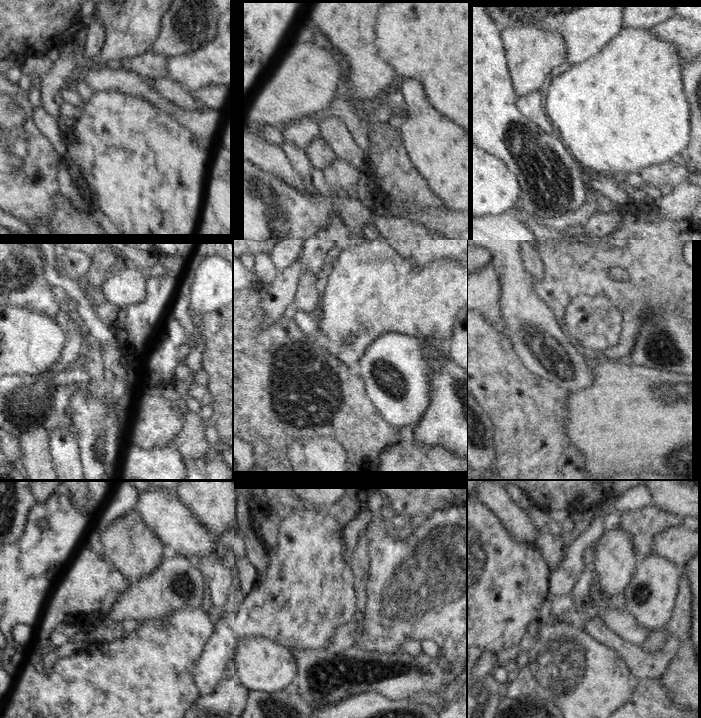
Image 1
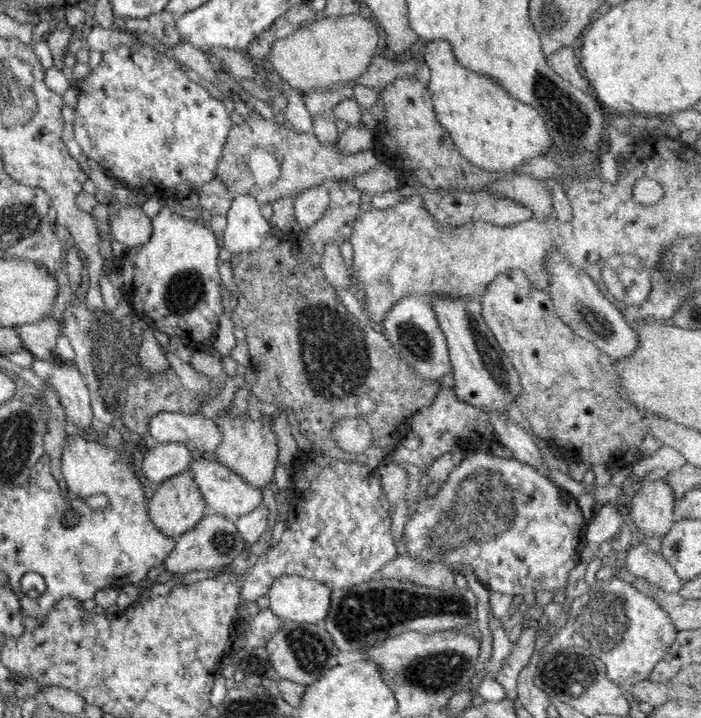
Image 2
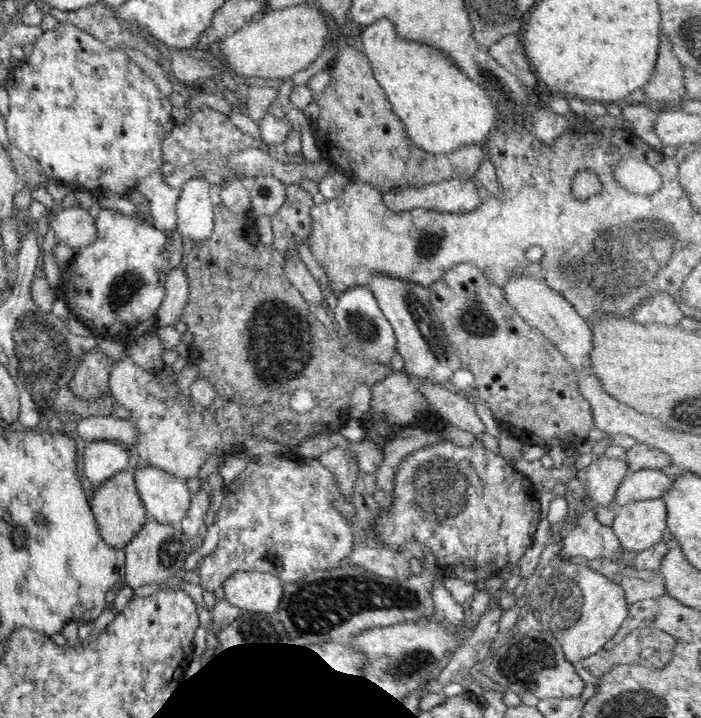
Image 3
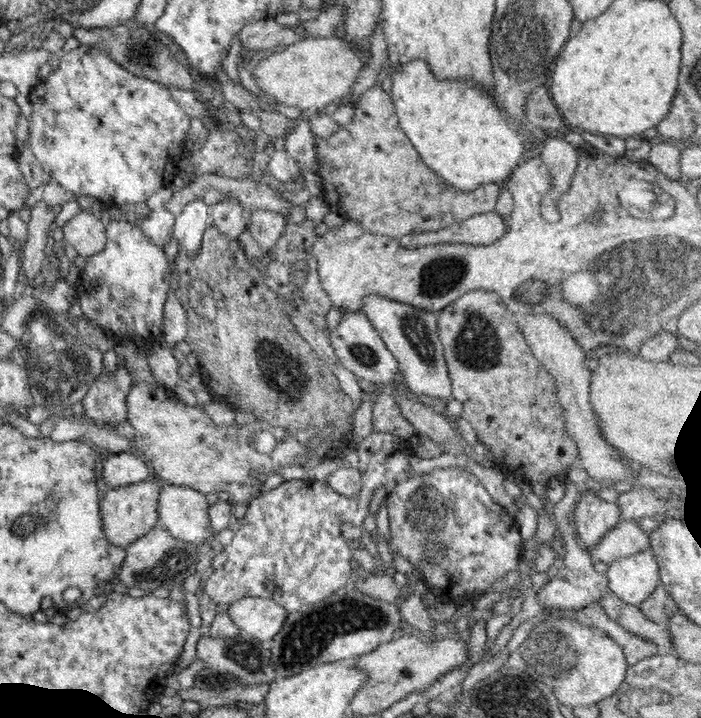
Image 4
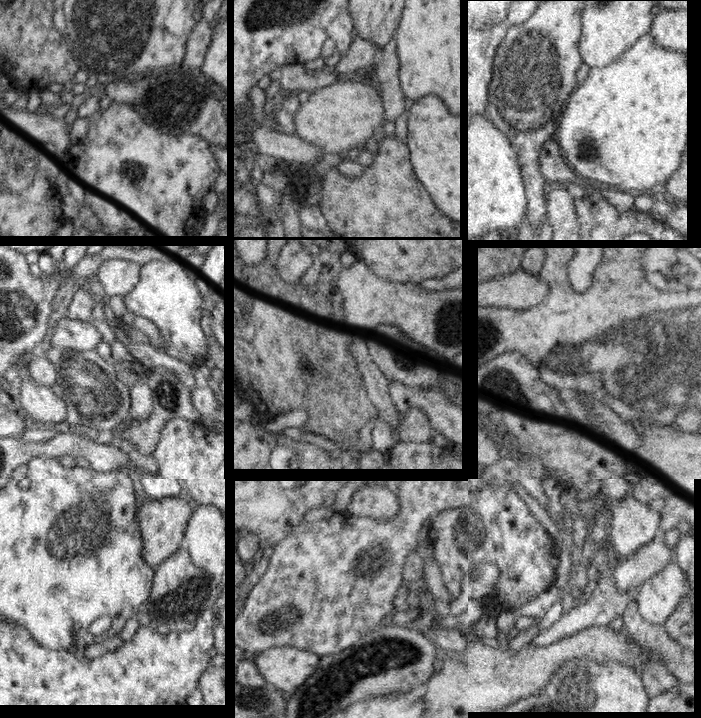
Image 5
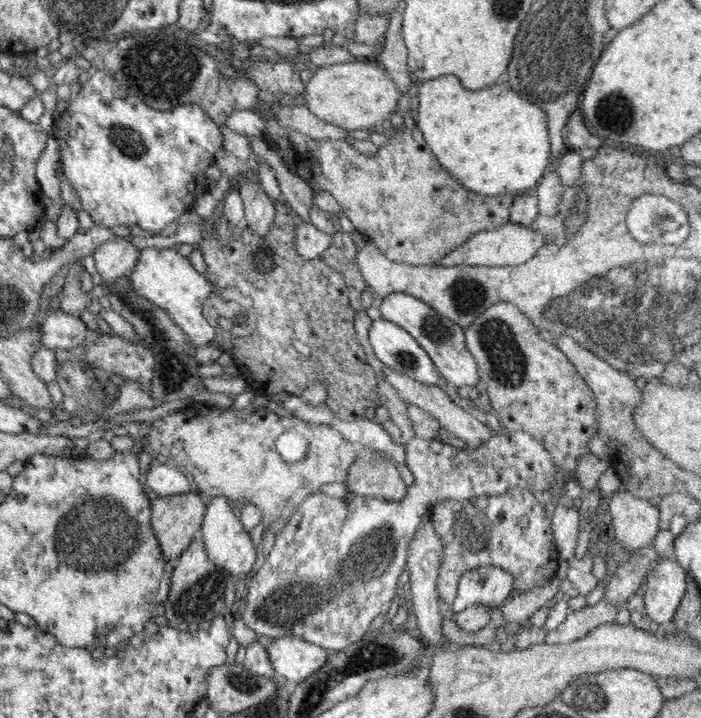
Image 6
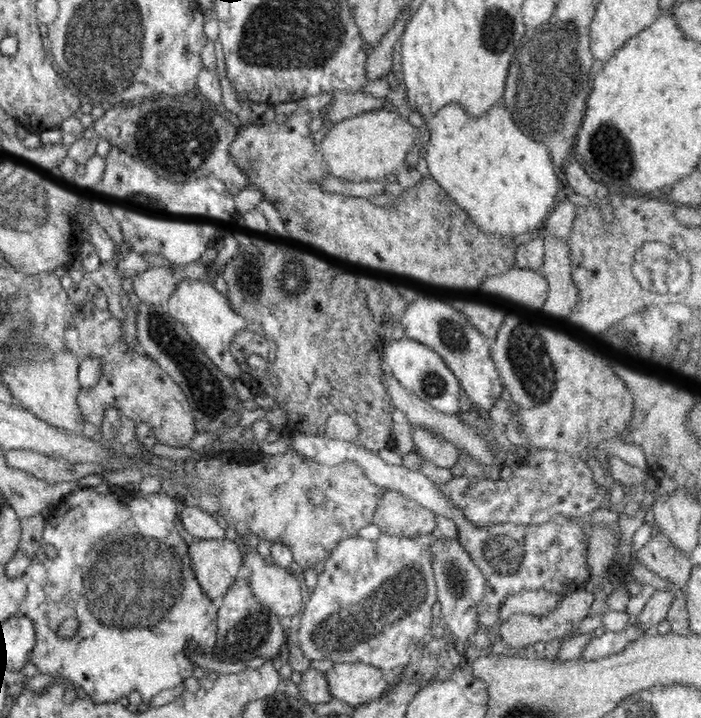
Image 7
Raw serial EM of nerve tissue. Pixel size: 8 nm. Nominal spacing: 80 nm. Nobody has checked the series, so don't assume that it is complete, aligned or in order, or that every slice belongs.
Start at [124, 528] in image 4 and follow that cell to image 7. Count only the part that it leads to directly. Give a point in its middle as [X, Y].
[216, 562]

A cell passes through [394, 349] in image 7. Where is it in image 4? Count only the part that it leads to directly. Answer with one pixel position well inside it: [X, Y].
[358, 345]

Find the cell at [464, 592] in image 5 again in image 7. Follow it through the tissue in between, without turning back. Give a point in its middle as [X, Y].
[540, 602]

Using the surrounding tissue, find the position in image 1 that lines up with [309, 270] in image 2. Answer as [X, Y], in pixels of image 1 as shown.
[284, 310]

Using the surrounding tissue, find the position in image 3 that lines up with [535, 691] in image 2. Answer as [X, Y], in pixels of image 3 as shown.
[496, 682]

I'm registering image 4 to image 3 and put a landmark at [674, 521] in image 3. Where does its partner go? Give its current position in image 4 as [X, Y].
[668, 577]

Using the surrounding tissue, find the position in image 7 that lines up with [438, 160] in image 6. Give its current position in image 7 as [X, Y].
[445, 204]

